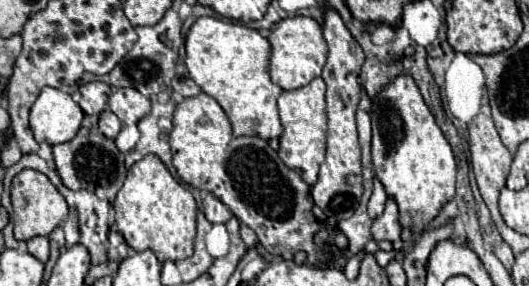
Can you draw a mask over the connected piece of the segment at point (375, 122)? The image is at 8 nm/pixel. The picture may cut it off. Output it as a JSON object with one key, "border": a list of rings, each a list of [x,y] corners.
{"border":[[[401,74],[383,86],[377,96],[373,98],[371,106],[371,126],[373,126],[373,166],[377,178],[383,182],[389,196],[393,196],[399,204],[399,222],[403,228],[423,230],[441,210],[441,206],[455,196],[455,174],[457,164],[451,152],[447,138],[443,136],[441,128],[437,126],[431,110],[427,108],[415,80],[409,74]]]}

